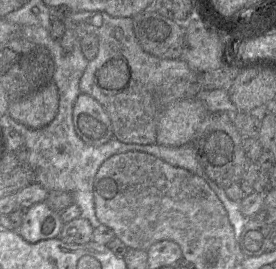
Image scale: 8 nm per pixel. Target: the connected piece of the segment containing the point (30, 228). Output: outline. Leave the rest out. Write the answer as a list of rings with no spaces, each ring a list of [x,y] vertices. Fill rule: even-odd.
[[[44,202],[36,203],[25,211],[25,216],[18,230],[27,242],[57,238],[64,226],[60,213],[53,211]]]

